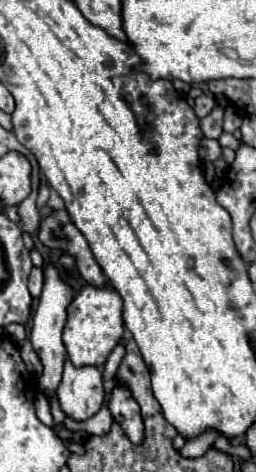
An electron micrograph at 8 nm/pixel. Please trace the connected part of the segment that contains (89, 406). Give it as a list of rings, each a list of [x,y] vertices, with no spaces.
[[[70,359],[64,361],[64,375],[56,389],[56,397],[60,401],[62,411],[76,419],[90,419],[104,401],[102,373],[98,367],[74,367]]]

